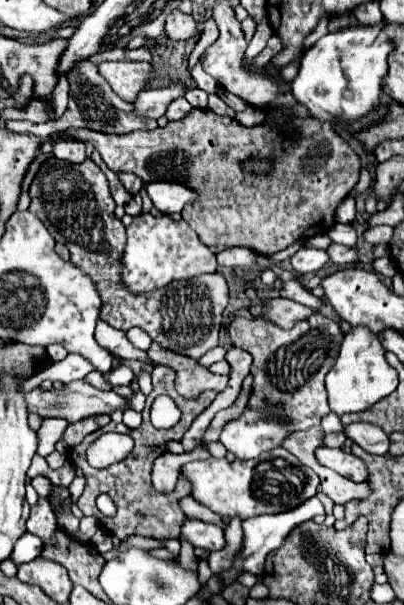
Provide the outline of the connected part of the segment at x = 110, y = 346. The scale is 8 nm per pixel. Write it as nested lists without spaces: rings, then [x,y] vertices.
[[[103,320],[97,322],[95,340],[97,340],[97,344],[101,344],[109,354],[113,354],[113,356],[117,356],[117,358],[123,358],[123,360],[139,360],[139,362],[145,362],[145,364],[155,366],[155,364],[147,358],[147,352],[135,348],[135,346],[127,340],[127,334],[125,334],[123,330],[117,330],[117,328],[105,324]]]

